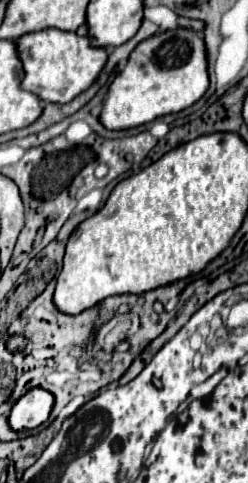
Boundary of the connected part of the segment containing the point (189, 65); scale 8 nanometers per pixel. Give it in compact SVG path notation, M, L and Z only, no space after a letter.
M190 28L158 32L142 40L130 54L126 68L108 88L100 122L108 130L124 130L148 124L160 116L180 112L198 102L210 86L208 52L204 40Z

